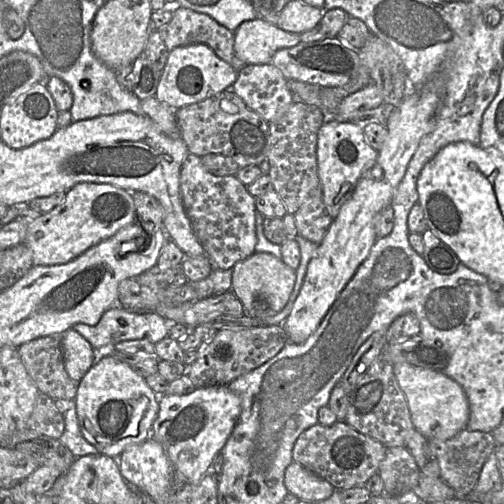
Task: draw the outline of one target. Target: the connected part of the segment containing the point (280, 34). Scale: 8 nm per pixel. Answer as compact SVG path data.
M264 19L242 23L234 32L236 57L245 65L270 64L274 54L300 43L300 34L285 32Z

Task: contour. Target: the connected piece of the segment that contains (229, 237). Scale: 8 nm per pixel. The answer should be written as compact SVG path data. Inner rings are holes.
M188 153L180 171L180 193L193 231L213 269L232 269L255 252L255 197L236 176L214 176L204 168L201 157Z

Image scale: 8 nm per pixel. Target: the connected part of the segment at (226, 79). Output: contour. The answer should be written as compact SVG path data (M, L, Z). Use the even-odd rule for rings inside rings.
M205 44L177 47L169 52L154 97L173 110L196 104L232 87L238 72Z

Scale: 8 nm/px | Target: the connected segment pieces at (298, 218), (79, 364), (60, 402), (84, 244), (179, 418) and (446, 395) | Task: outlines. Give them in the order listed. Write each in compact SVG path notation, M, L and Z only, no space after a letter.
M322 195L310 196L294 214L297 234L320 244L333 218L327 212Z
M69 329L61 335L65 369L71 379L80 382L95 364L94 348L77 331Z
M57 399L55 400L57 409L64 417L64 433L60 441L64 444L75 457L99 454L97 448L89 443L83 436L74 400Z
M78 183L66 192L61 204L27 225L23 243L32 251L34 265L65 264L135 221L131 192L111 184Z
M228 386L198 387L187 395L159 395L159 412L154 421L151 437L164 447L175 470L181 473L188 484L197 484L207 474L215 455L221 452L230 437L241 413L241 399Z
M396 363L393 371L408 403L411 421L426 439L448 440L466 428L469 404L463 388L442 371Z

